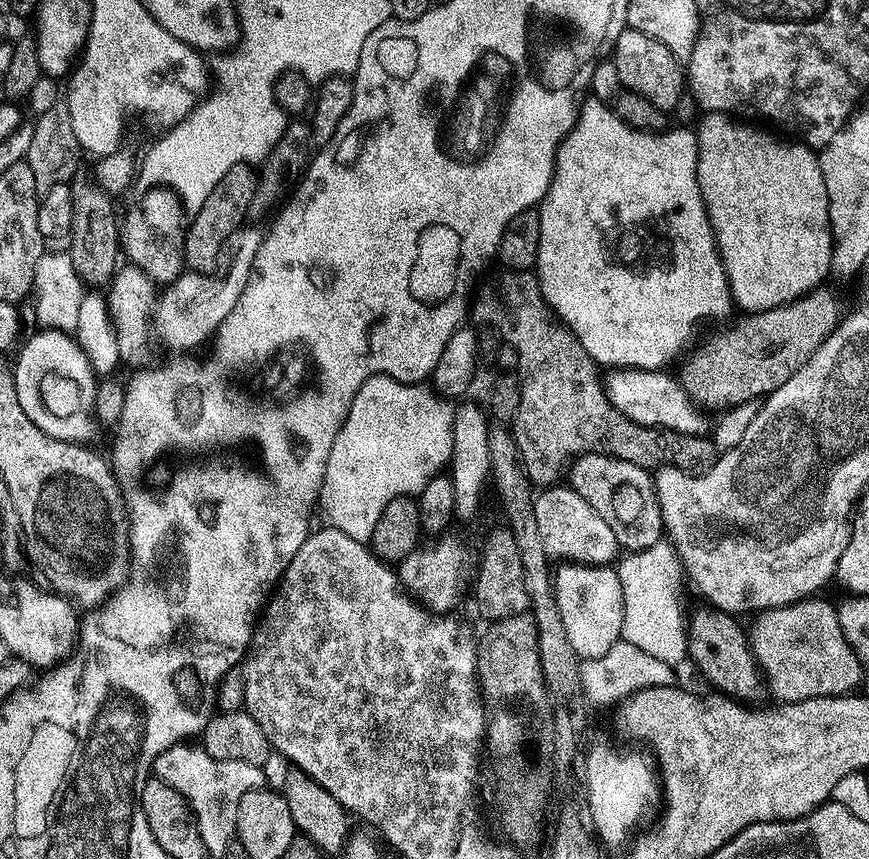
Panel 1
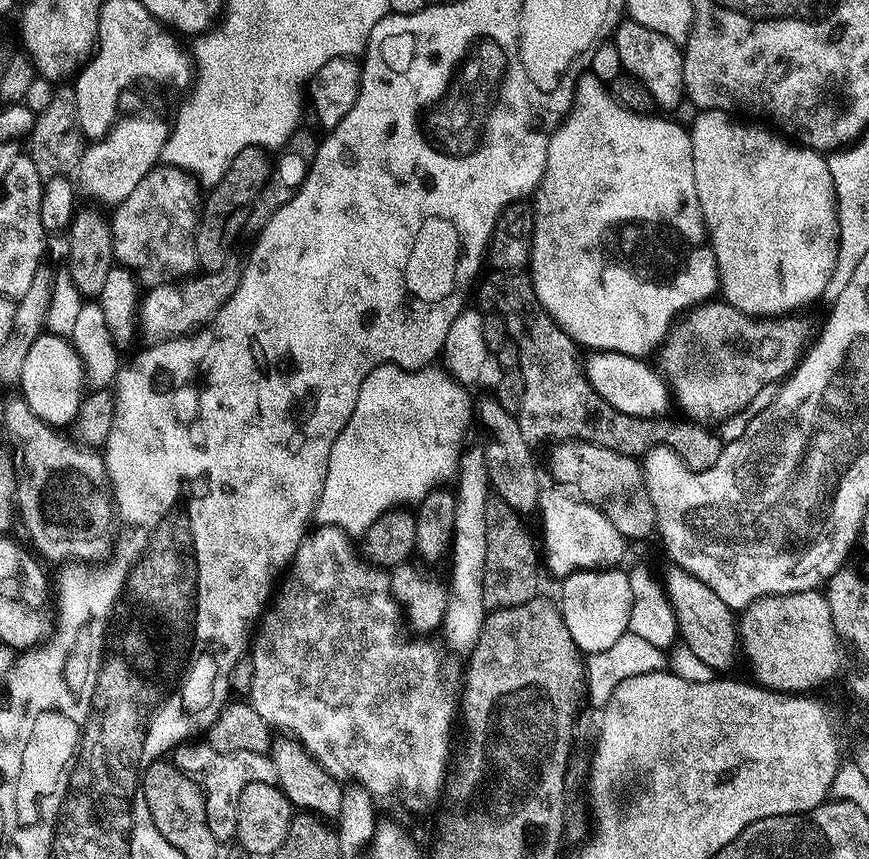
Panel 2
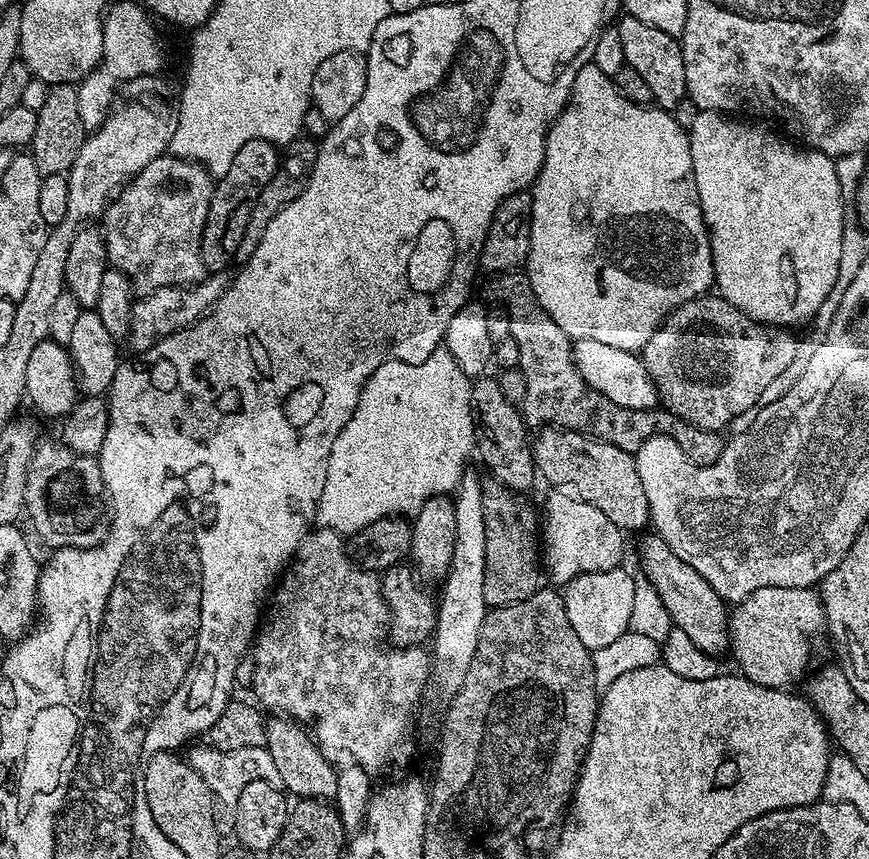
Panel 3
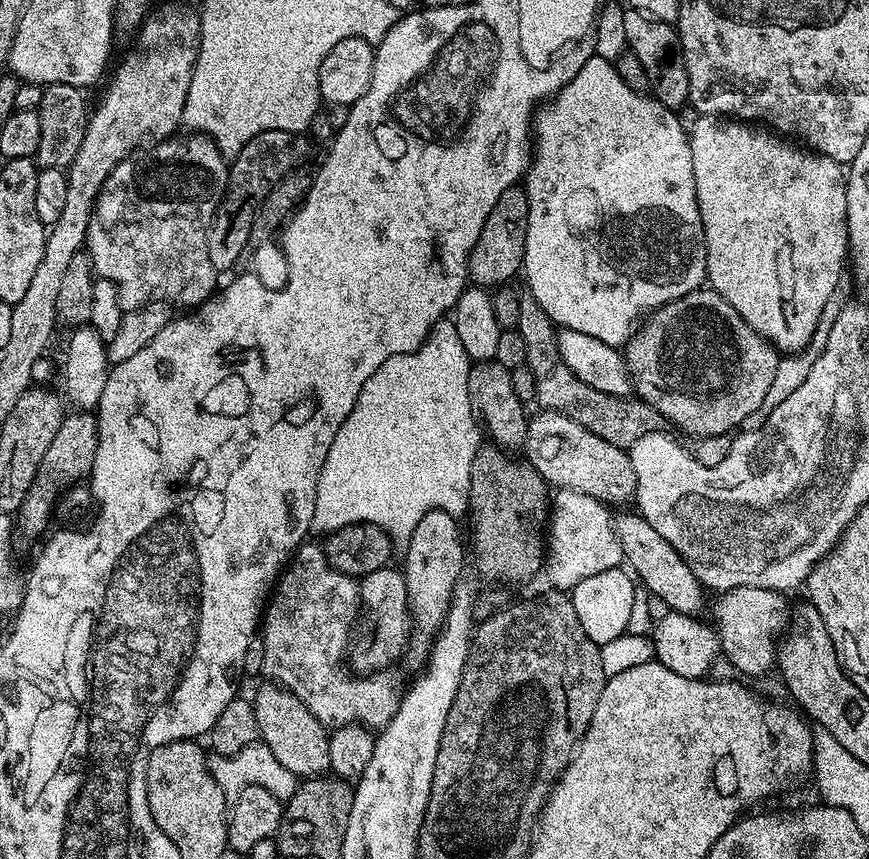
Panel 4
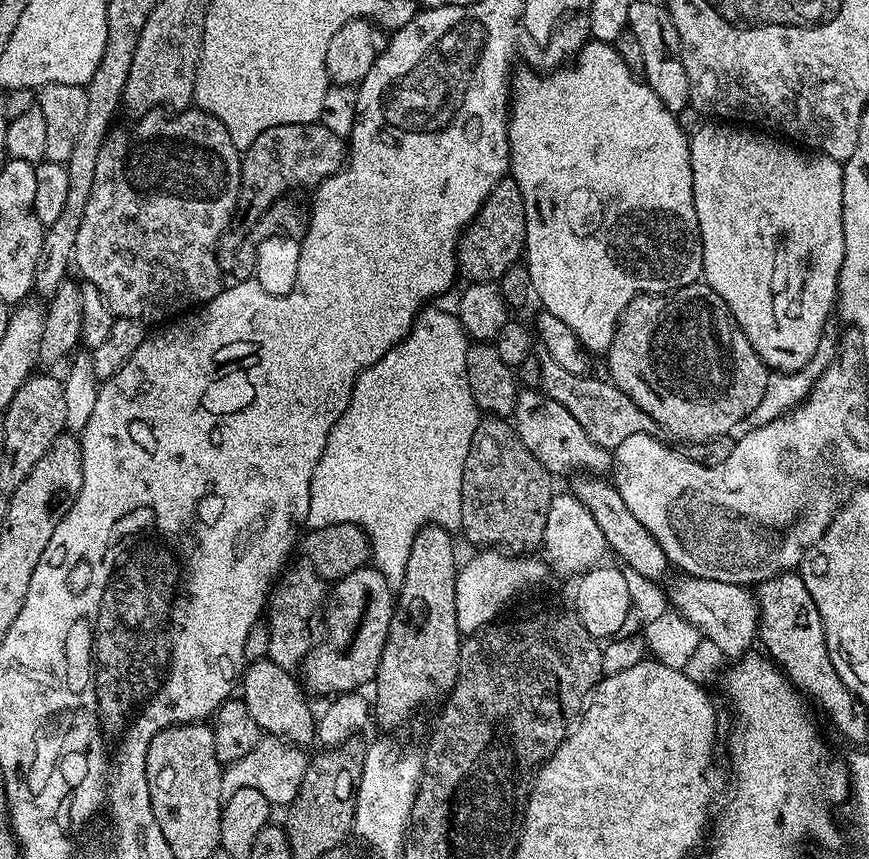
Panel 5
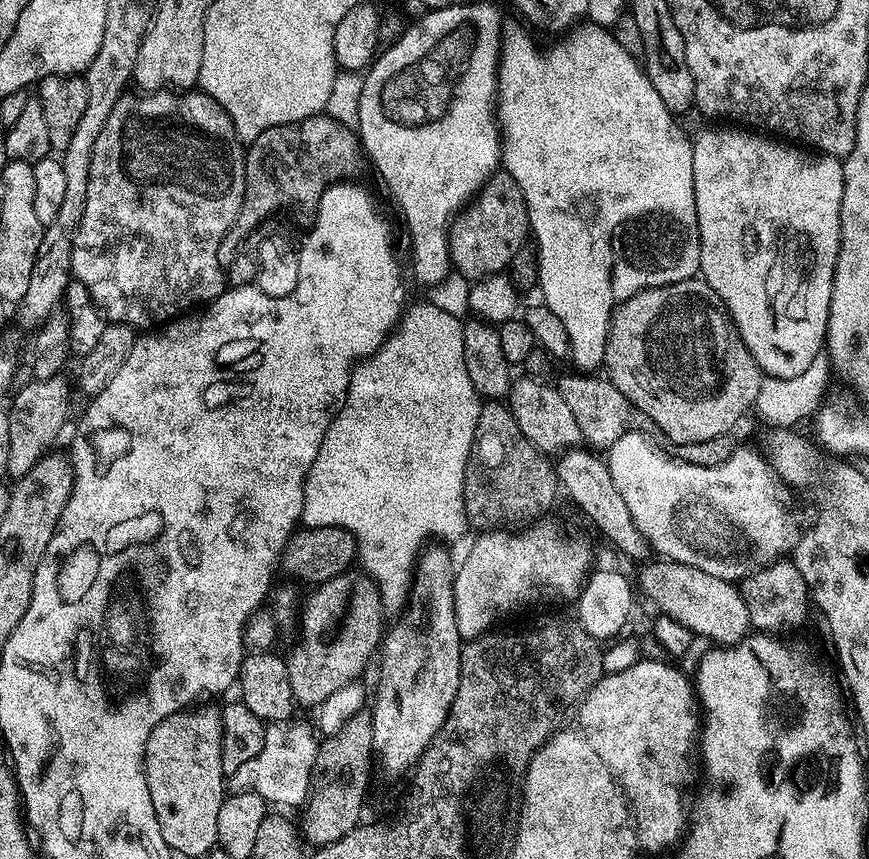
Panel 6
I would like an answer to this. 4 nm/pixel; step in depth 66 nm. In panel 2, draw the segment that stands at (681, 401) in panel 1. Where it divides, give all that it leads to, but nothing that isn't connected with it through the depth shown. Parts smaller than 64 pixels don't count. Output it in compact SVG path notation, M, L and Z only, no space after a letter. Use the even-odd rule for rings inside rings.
M593 351L585 361L585 372L595 392L614 406L620 413L630 414L631 417L642 417L644 419L659 419L665 417L669 406L672 406L672 394L663 375L655 368L650 368L648 362L641 357L622 355L617 352Z

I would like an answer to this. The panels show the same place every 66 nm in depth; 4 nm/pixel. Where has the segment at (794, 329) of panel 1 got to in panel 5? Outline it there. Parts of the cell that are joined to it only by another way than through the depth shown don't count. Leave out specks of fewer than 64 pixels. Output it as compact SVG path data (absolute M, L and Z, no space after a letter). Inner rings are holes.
M703 282L673 292L659 292L657 296L634 297L620 315L606 359L611 383L646 410L657 429L665 428L674 439L685 440L688 446L735 433L735 428L747 421L762 400L770 375L768 365L762 362L754 346L750 346L750 338L746 338L726 302Z

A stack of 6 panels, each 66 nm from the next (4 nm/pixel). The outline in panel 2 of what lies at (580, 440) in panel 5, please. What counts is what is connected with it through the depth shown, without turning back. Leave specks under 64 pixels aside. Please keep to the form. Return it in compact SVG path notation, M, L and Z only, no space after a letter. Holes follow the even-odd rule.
M583 441L564 442L552 450L552 480L596 507L624 536L625 541L644 540L656 532L654 502L650 502L644 469L639 459Z

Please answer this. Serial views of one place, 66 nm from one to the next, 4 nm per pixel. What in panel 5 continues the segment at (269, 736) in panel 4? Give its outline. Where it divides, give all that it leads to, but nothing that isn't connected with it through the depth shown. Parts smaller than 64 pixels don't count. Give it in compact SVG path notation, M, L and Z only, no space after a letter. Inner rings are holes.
M269 658L251 661L242 674L240 696L263 733L296 746L305 746L304 744L315 741L316 716L310 710L307 695L297 677L295 680L292 675L294 674L289 669L274 663Z

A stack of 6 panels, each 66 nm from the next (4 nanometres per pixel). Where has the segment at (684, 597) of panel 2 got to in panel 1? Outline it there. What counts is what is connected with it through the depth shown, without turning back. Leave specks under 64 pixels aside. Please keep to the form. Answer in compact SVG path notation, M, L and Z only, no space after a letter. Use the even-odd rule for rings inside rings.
M719 610L700 612L691 617L689 625L688 651L690 660L700 667L700 672L713 684L713 689L733 700L750 702L760 700L766 696L766 680L762 675L760 665L752 652L749 637L740 629L735 615Z

